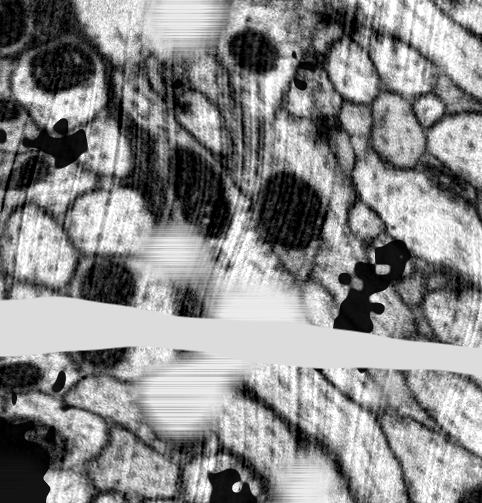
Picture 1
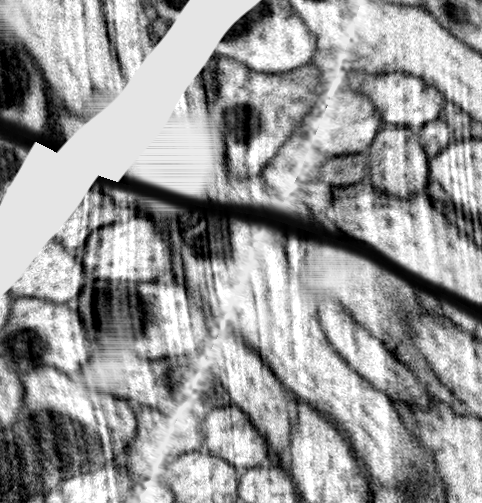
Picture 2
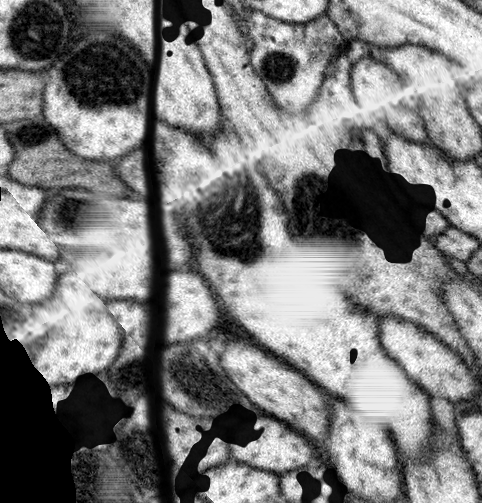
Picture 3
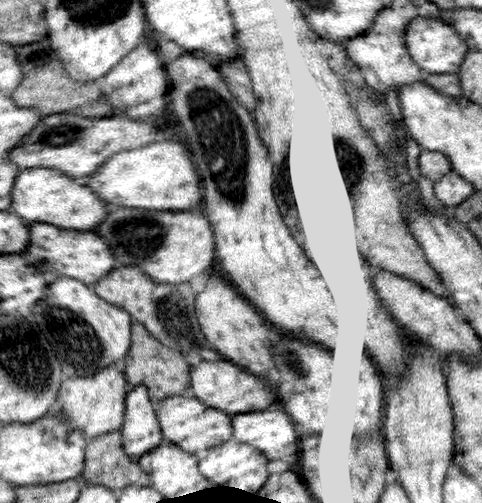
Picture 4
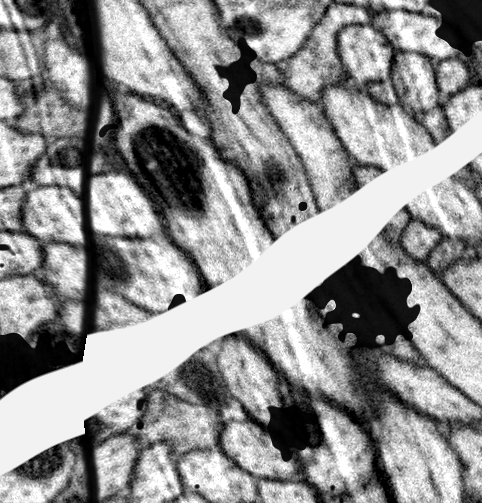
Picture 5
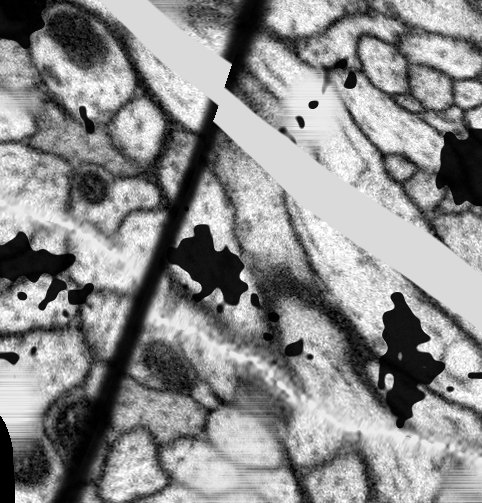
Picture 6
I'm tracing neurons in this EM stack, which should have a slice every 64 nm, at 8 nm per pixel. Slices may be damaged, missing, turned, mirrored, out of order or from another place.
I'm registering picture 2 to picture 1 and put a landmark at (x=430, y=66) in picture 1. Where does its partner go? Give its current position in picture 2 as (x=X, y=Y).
(x=433, y=91)

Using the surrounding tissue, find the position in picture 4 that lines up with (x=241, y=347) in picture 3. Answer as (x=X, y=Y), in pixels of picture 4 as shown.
(x=215, y=290)

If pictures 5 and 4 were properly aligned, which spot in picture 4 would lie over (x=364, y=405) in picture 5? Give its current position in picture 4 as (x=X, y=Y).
(x=382, y=335)

